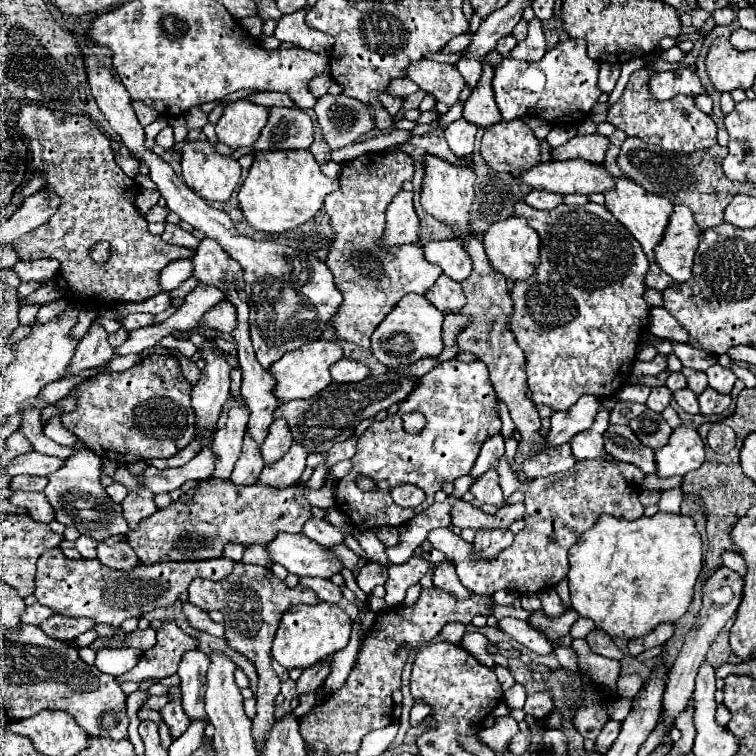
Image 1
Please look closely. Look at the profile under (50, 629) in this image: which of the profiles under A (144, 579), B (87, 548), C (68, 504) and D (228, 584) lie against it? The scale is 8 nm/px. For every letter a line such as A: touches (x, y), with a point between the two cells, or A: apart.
A: touches (76, 617)
B: apart
C: apart
D: apart

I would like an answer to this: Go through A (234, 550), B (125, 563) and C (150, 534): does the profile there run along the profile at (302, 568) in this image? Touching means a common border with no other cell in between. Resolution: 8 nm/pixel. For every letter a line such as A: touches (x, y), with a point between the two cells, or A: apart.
A: apart
B: apart
C: touches (283, 532)

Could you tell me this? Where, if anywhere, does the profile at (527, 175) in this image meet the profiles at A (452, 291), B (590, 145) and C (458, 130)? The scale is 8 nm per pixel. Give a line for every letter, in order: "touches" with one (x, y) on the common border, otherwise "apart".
A: apart
B: touches (577, 158)
C: apart

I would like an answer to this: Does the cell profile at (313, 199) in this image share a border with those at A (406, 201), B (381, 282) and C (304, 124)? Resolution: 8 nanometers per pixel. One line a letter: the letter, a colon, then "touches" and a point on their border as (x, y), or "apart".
A: apart
B: touches (329, 193)
C: touches (282, 149)

